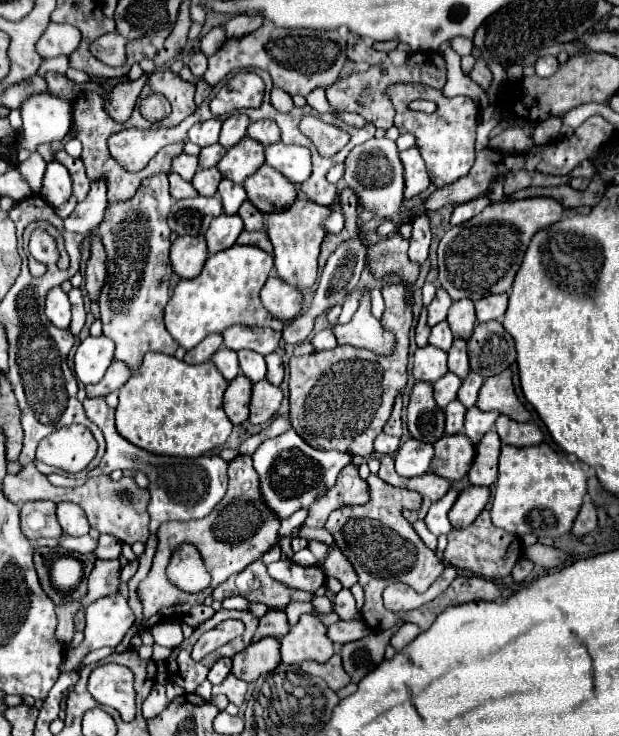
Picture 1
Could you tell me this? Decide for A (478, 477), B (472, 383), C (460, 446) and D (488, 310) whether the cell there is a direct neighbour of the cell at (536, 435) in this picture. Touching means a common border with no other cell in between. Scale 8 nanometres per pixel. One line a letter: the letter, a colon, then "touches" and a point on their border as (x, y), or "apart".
A: touches (498, 436)
B: apart
C: apart
D: apart

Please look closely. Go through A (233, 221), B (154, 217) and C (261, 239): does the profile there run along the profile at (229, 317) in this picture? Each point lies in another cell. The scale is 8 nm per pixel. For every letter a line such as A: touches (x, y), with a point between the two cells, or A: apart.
A: touches (223, 249)
B: touches (165, 323)
C: touches (257, 246)

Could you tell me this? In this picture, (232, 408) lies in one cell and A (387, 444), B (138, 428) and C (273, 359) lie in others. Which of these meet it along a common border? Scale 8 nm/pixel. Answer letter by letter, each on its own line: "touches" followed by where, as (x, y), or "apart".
A: apart
B: touches (224, 408)
C: apart

